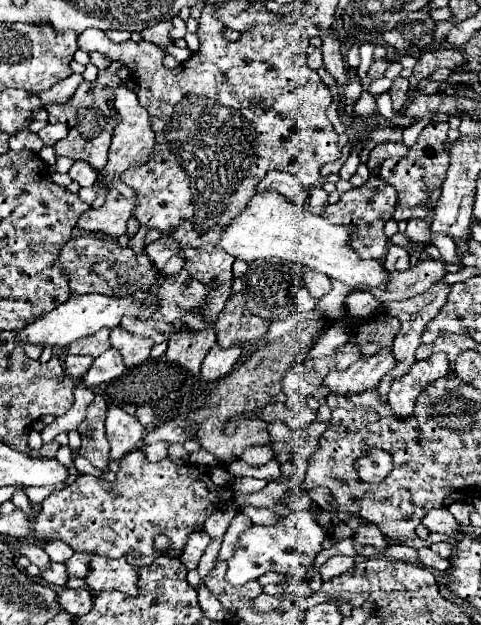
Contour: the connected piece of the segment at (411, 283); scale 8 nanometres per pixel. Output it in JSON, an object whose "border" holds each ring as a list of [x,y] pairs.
{"border":[[[426,258],[406,272],[394,272],[394,282],[390,280],[390,292],[372,292],[380,302],[388,300],[408,300],[410,296],[422,294],[432,288],[446,274],[446,260]]]}

